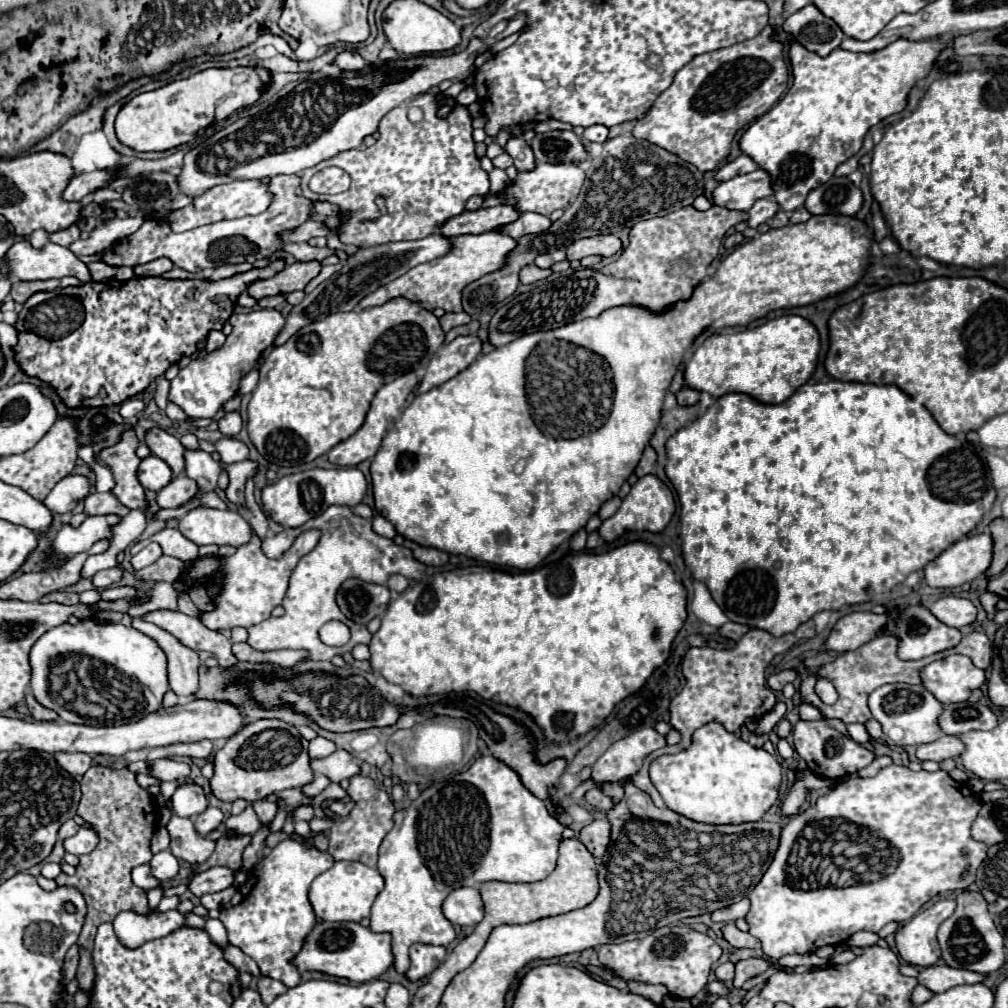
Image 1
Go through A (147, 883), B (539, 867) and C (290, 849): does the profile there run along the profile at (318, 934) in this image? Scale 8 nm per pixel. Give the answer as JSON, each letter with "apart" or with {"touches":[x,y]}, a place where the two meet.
{"A":"apart","B":{"touches":[390,941]},"C":{"touches":[301,947]}}

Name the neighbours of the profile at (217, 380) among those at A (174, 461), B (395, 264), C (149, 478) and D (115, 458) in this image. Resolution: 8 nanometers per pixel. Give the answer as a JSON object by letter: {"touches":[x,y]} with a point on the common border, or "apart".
{"A":"apart","B":{"touches":[280,332]},"C":"apart","D":"apart"}

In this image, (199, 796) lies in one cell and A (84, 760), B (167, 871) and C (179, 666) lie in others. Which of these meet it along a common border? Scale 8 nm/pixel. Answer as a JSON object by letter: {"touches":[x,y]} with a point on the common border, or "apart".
{"A":"apart","B":"apart","C":"apart"}

